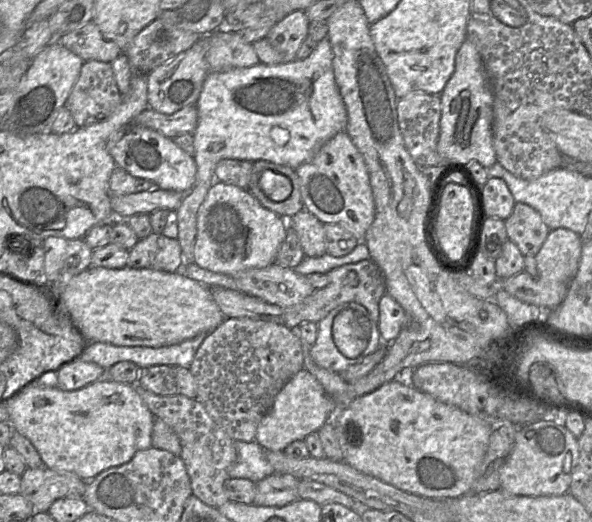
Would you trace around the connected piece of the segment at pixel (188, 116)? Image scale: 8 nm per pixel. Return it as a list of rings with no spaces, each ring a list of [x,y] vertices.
[[[190,105],[173,114],[162,114],[148,107],[131,122],[153,129],[171,139],[186,133],[192,134],[197,123],[196,105]]]

